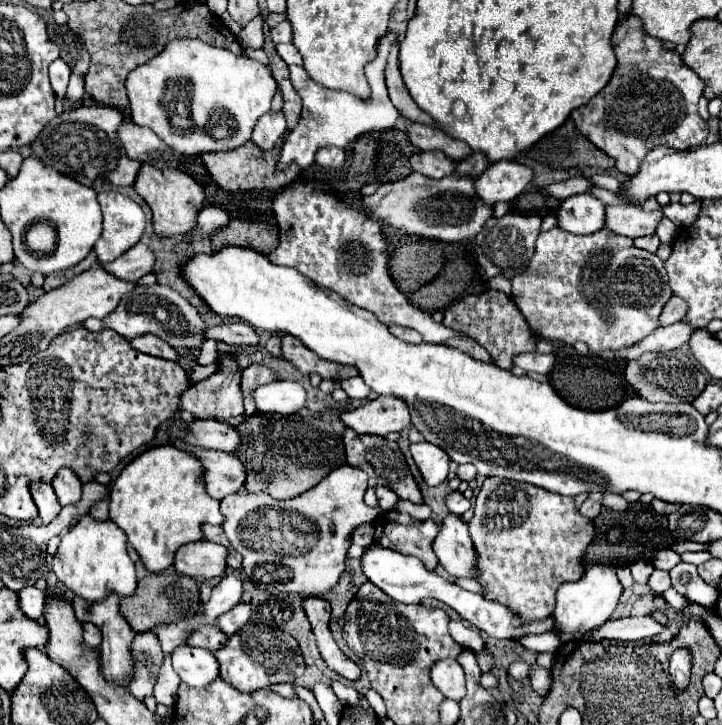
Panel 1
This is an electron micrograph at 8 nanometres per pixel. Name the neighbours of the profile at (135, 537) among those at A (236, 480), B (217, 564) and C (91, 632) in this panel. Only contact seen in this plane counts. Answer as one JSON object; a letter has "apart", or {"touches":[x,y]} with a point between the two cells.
{"A":{"touches":[201,469]},"B":{"touches":[183,546]},"C":"apart"}

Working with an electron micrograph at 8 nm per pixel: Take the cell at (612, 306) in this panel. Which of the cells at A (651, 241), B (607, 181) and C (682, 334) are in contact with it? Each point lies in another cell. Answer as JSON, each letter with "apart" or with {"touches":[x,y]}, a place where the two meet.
{"A":{"touches":[641,247]},"B":"apart","C":{"touches":[633,343]}}

